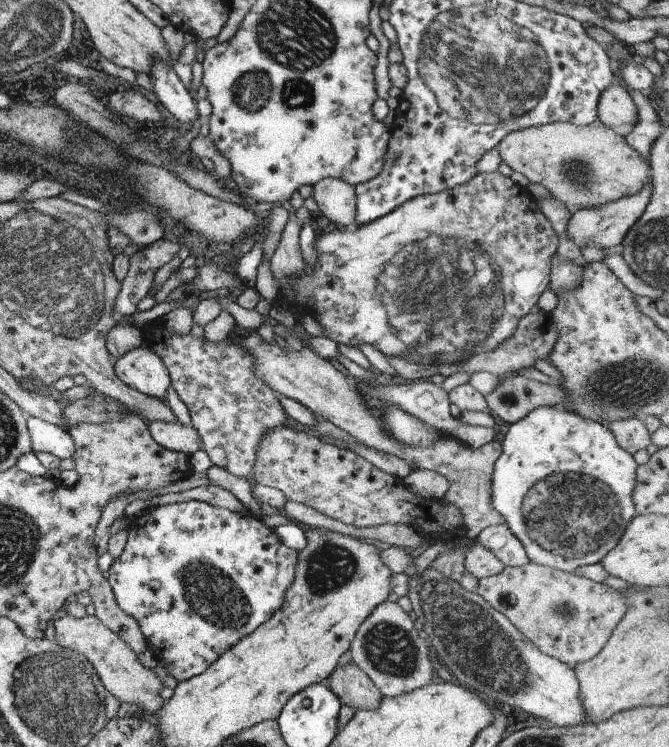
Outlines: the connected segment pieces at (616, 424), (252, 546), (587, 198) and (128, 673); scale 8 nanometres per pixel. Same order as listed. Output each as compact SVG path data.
M628 418L628 420L614 420L608 425L614 434L620 448L631 455L646 449L650 444L650 434L641 418Z
M189 500L188 502L170 503L149 508L140 517L128 519L128 538L120 558L116 558L109 569L108 582L112 587L118 606L131 616L139 624L142 634L147 640L149 649L159 660L167 672L176 678L177 682L188 680L198 676L204 669L207 669L213 662L216 662L226 650L232 645L240 642L240 638L252 634L256 628L264 624L274 612L278 612L284 604L284 596L296 574L298 564L298 552L284 546L273 529L266 526L259 516L249 513L230 512L224 508L218 508L205 502Z
M555 122L528 127L507 134L495 147L502 162L516 172L524 174L530 183L544 186L550 194L564 203L571 213L577 210L600 208L626 196L636 196L652 180L650 160L640 156L627 140L602 122L598 126L576 126L572 123Z
M65 615L55 620L53 626L54 641L62 648L69 648L86 656L109 694L113 694L121 703L136 704L144 713L156 716L156 712L160 712L166 701L160 696L164 688L162 680L152 668L145 668L130 646L120 636L114 634L98 616L87 615L78 619L72 615Z

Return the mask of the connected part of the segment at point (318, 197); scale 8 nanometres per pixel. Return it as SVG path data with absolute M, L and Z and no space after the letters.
M326 177L313 185L312 197L328 220L338 228L353 228L356 223L356 191L344 180Z

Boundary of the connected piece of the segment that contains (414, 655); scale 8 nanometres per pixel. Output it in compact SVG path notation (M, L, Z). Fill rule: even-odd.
M397 602L377 606L356 631L348 657L370 677L384 697L394 698L428 686L436 678L429 659L432 651L419 636L416 624Z

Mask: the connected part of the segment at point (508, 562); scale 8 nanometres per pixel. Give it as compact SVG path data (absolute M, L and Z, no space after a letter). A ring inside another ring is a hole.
M505 524L485 528L476 541L493 552L505 567L521 567L530 562L522 543Z

